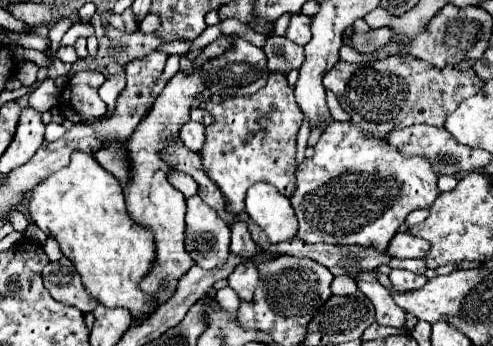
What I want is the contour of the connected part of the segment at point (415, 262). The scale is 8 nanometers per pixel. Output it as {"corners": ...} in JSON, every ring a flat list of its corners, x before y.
{"corners":[[392,259,388,265,390,265,390,267,408,269,408,271,412,271,412,273,426,273,424,259]]}

